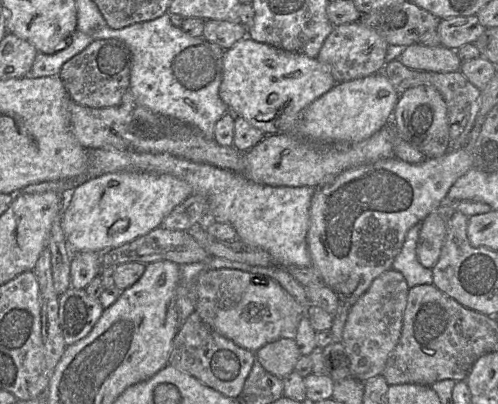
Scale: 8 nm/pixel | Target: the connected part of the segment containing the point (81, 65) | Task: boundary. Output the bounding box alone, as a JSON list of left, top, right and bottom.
[59,38,133,108]

